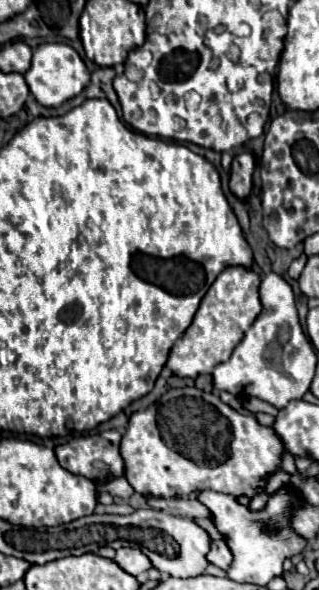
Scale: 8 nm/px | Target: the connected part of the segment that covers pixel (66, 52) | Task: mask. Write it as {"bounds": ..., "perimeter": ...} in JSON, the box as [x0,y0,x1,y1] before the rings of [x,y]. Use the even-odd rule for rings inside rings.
{"bounds":[24,43,90,107],"perimeter":[[[42,43],[36,47],[32,55],[32,67],[24,75],[30,93],[36,97],[36,101],[44,107],[58,107],[64,101],[76,97],[82,93],[82,89],[90,83],[90,71],[86,69],[80,55],[64,43]]]}

